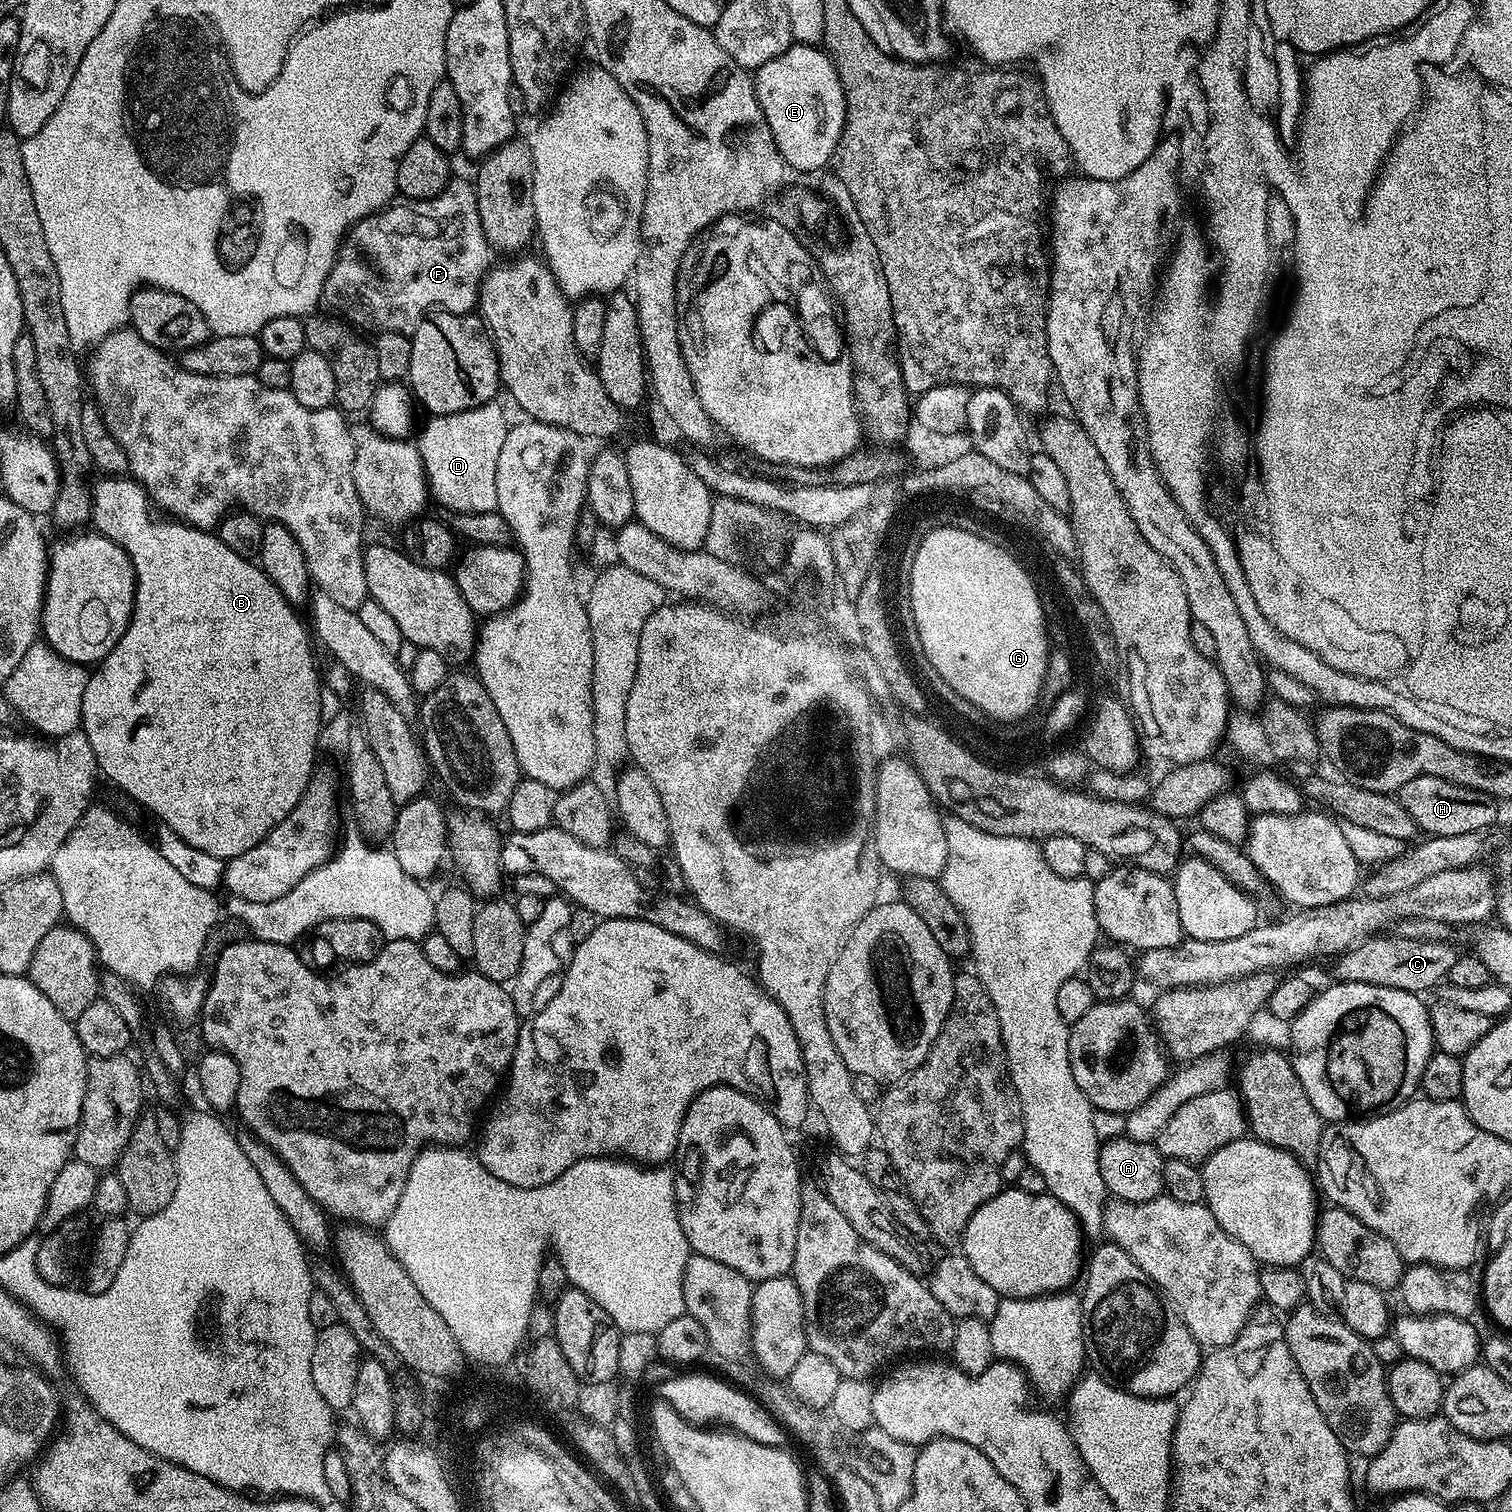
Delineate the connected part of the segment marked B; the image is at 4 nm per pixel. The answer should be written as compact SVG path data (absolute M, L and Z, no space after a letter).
M112 474L107 478L100 478L104 480L100 480L97 484L94 484L92 488L92 519L90 524L100 535L109 536L123 552L128 553L136 571L136 600L132 603L132 617L122 634L122 638L118 638L114 650L110 650L110 654L106 654L106 658L95 665L94 671L89 675L86 682L86 694L82 694L82 718L80 719L82 731L86 734L86 738L90 738L90 746L94 750L97 769L103 775L105 772L130 799L137 800L144 808L149 808L160 819L159 823L165 828L174 830L174 834L178 834L178 838L186 838L186 842L190 842L190 846L194 846L198 850L206 850L206 854L214 854L214 858L222 858L227 862L238 858L238 854L246 854L246 850L254 850L254 846L258 846L258 842L262 842L266 838L266 834L270 834L270 830L274 830L274 826L278 826L278 822L282 822L282 818L286 818L286 814L290 814L290 810L294 810L294 806L298 806L302 794L308 788L308 783L312 781L312 777L317 771L316 752L318 753L322 727L322 715L320 716L322 676L318 670L316 673L316 660L312 657L311 646L308 645L308 634L310 636L310 632L308 628L307 630L304 629L304 624L300 621L299 614L296 613L299 611L280 593L278 586L274 586L274 582L270 582L268 575L260 569L259 563L234 554L234 550L230 550L230 546L226 546L226 542L222 542L215 531L191 528L189 524L185 524L175 518L160 518L164 520L155 520L152 517L154 505L148 499L148 491L137 480L131 478L125 478L123 480L124 478L123 475Z

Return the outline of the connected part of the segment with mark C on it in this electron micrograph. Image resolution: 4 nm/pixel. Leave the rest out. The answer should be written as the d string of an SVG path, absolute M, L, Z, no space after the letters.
M1377 934L1357 944L1335 961L1335 979L1346 984L1362 982L1370 986L1425 994L1447 977L1457 955L1457 949L1452 949L1444 940L1411 940L1395 934Z

